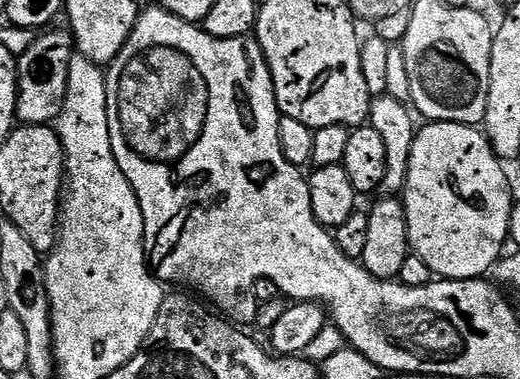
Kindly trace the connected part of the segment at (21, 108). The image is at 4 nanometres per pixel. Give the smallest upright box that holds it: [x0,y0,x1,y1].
[16,31,74,125]

